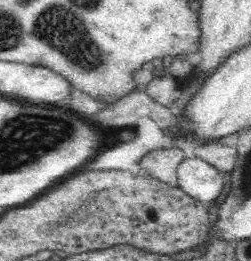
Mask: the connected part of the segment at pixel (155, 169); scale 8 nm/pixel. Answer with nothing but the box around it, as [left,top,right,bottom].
[141,149,185,186]

